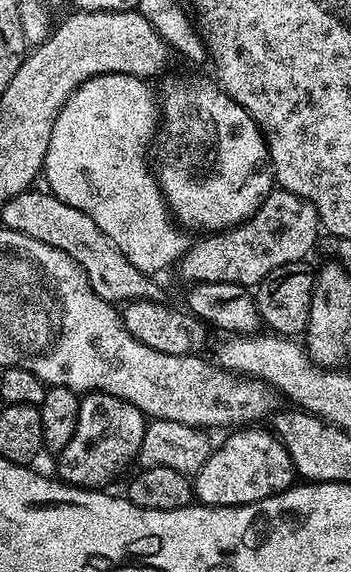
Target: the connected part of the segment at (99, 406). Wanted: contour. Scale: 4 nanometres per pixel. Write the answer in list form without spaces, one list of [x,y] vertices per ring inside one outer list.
[[[92,391],[79,400],[77,429],[63,451],[58,452],[58,478],[73,487],[107,489],[110,483],[139,458],[139,450],[147,432],[148,420],[142,411],[121,397]]]

